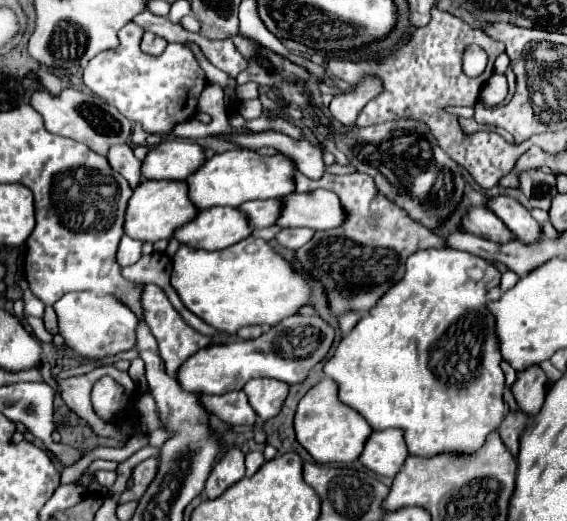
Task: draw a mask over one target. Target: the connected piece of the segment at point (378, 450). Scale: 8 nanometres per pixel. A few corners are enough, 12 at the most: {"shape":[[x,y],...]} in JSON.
{"shape":[[402,432],[370,434],[360,462],[392,478],[408,450]]}

